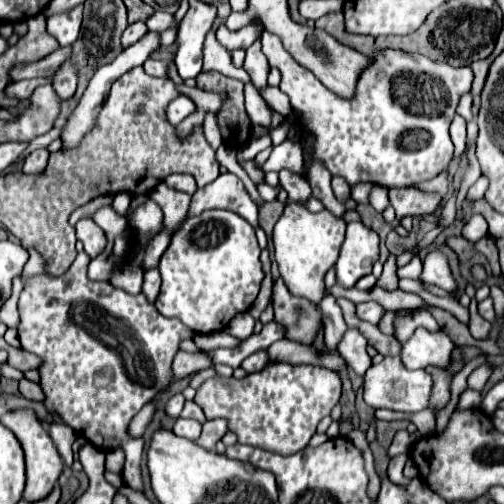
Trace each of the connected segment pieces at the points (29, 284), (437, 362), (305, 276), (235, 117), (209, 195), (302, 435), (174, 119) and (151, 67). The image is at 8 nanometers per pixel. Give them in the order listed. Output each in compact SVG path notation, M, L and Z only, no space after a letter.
M78 252L72 266L62 276L30 276L24 280L24 290L18 300L18 340L24 350L40 356L44 366L40 368L42 376L42 392L44 406L48 412L54 412L62 418L64 424L76 428L80 436L90 440L98 450L110 452L116 446L122 446L126 452L126 464L122 470L124 484L134 490L142 490L140 480L140 458L144 442L142 438L130 438L126 434L132 416L148 404L162 388L166 388L172 380L172 358L178 352L178 344L184 338L192 338L194 332L184 328L176 318L164 318L154 304L150 304L142 294L126 294L124 290L112 288L108 282L92 282L88 280L87 270L90 257L86 252Z
M418 328L408 342L402 344L402 362L406 368L426 368L428 364L448 370L452 374L462 370L462 358L454 360L454 342L442 332Z
M288 202L284 208L284 214L274 226L274 260L278 264L280 278L284 280L286 288L290 294L306 298L314 304L320 302L324 296L324 274L330 266L336 264L340 246L344 242L344 232L346 232L346 222L332 216L328 210L320 212L310 212L302 204Z
M202 72L200 76L196 76L196 86L204 88L206 92L218 92L226 96L220 110L216 112L216 122L222 132L224 144L240 150L250 140L252 132L250 118L244 110L244 84L220 72Z
M230 172L220 174L214 182L194 192L186 218L198 216L204 210L230 210L242 216L254 228L258 226L258 206L248 196L242 180Z
M270 362L264 370L252 372L242 380L232 376L208 378L196 390L194 402L204 410L208 420L224 418L228 422L228 430L238 436L240 444L288 456L308 446L318 422L332 412L340 394L342 382L332 370L320 370L306 364L292 366Z
M178 96L176 100L172 100L168 106L166 106L166 120L172 124L172 126L176 126L176 124L180 124L190 112L194 112L196 110L196 106L194 106L194 102L190 100L190 98L186 98L186 96Z
M150 58L150 60L146 60L142 64L142 68L150 76L164 76L166 78L166 66L168 66L168 62L170 60L154 60L154 58Z

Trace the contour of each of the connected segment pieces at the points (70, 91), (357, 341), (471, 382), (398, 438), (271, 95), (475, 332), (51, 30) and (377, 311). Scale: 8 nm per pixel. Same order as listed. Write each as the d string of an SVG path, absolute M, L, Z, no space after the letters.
M64 62L64 68L60 68L60 72L56 72L52 86L54 86L60 100L70 100L74 96L74 92L76 92L76 70L70 62Z
M348 328L342 336L342 340L338 342L338 352L340 356L344 356L344 360L348 362L348 366L358 374L364 376L366 370L372 366L372 360L366 352L366 338L356 330L356 328Z
M482 364L480 368L476 368L470 376L468 376L468 388L472 388L472 390L482 390L484 388L484 384L486 384L486 380L488 380L488 376L490 376L490 366L488 364Z
M406 430L398 431L388 449L389 457L407 453L411 447L410 434Z
M266 86L266 90L262 92L262 96L264 96L264 100L266 100L276 112L280 112L282 116L288 116L288 114L292 112L292 106L290 106L290 102L288 102L288 96L286 96L280 88Z
M472 302L472 304L470 304L470 334L472 334L474 338L488 338L488 336L490 336L490 330L492 330L490 322L486 322L486 320L478 314L476 302Z
M76 6L70 12L64 12L62 16L52 16L46 22L46 32L54 36L62 46L70 46L78 34L82 24L82 6Z
M364 302L356 306L356 314L370 324L378 324L378 320L384 316L384 308L378 302Z

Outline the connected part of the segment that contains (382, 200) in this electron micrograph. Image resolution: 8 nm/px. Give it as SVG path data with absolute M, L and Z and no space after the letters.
M374 186L368 194L368 202L376 212L384 212L384 208L390 206L388 196L386 196L386 188L384 186Z

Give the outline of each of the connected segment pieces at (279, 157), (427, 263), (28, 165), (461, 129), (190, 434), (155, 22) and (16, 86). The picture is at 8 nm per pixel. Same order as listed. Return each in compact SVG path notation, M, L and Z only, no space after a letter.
M290 140L282 142L280 146L274 146L270 158L264 162L264 172L270 172L270 170L282 170L282 168L288 168L296 174L302 174L304 172L304 154L302 154L302 146L300 144L294 144Z
M434 250L426 256L424 260L424 270L422 270L422 276L420 276L424 282L428 284L436 284L448 292L452 292L456 288L456 282L450 274L450 268L448 268L448 262L446 262L446 256L442 250Z
M46 148L44 150L36 150L24 160L22 172L28 174L28 176L38 176L38 174L42 174L46 170L46 164L48 164L48 150Z
M454 116L452 120L452 126L450 126L450 136L452 136L452 142L456 146L456 156L462 156L464 152L464 144L466 144L466 120L462 116Z
M178 418L174 422L174 428L172 428L172 432L176 436L188 438L188 440L198 440L200 430L202 430L202 424L200 422L196 422L196 420L184 420L184 418Z
M154 12L154 16L146 20L146 26L150 32L164 32L168 28L178 28L178 22L168 12Z
M32 78L32 80L20 80L8 86L8 94L12 98L20 98L20 100L28 100L28 96L32 96L34 88L42 86L42 84L50 84L52 78Z

